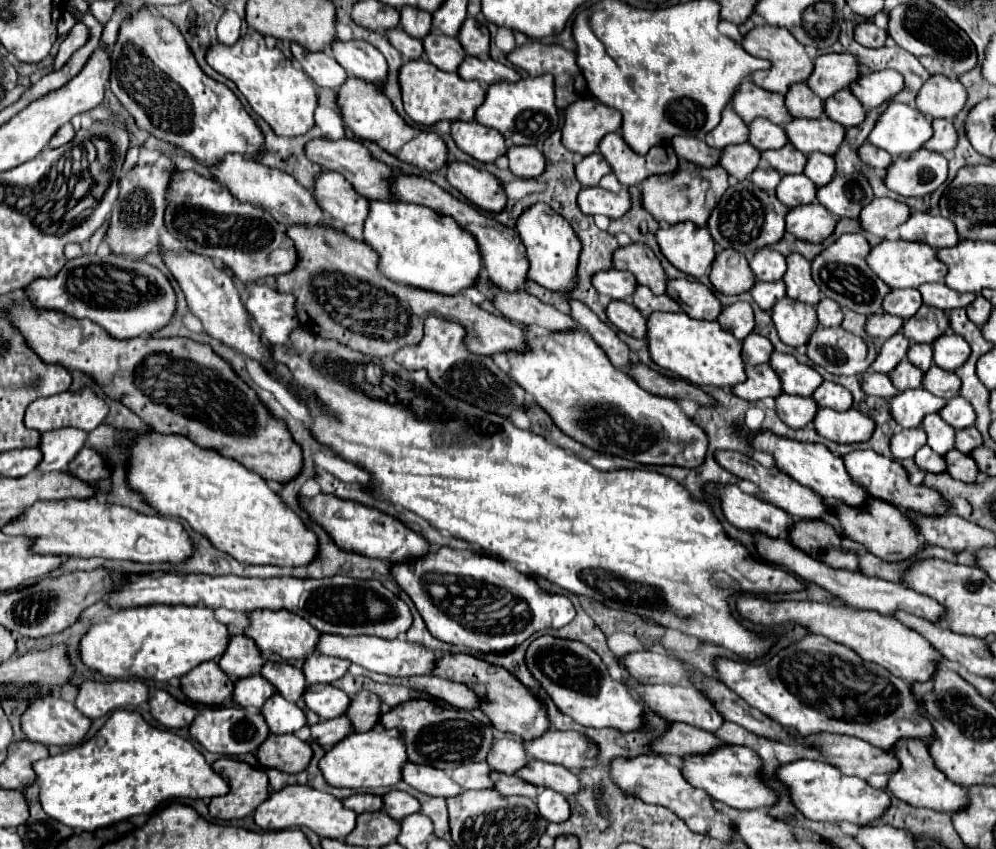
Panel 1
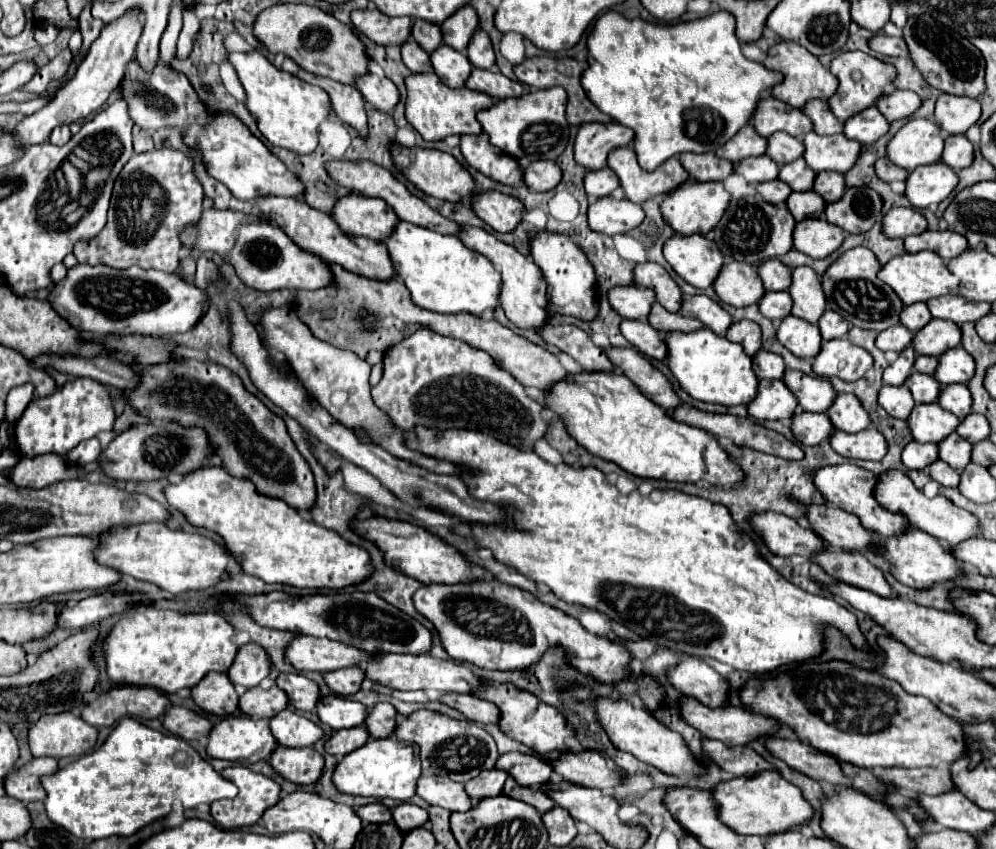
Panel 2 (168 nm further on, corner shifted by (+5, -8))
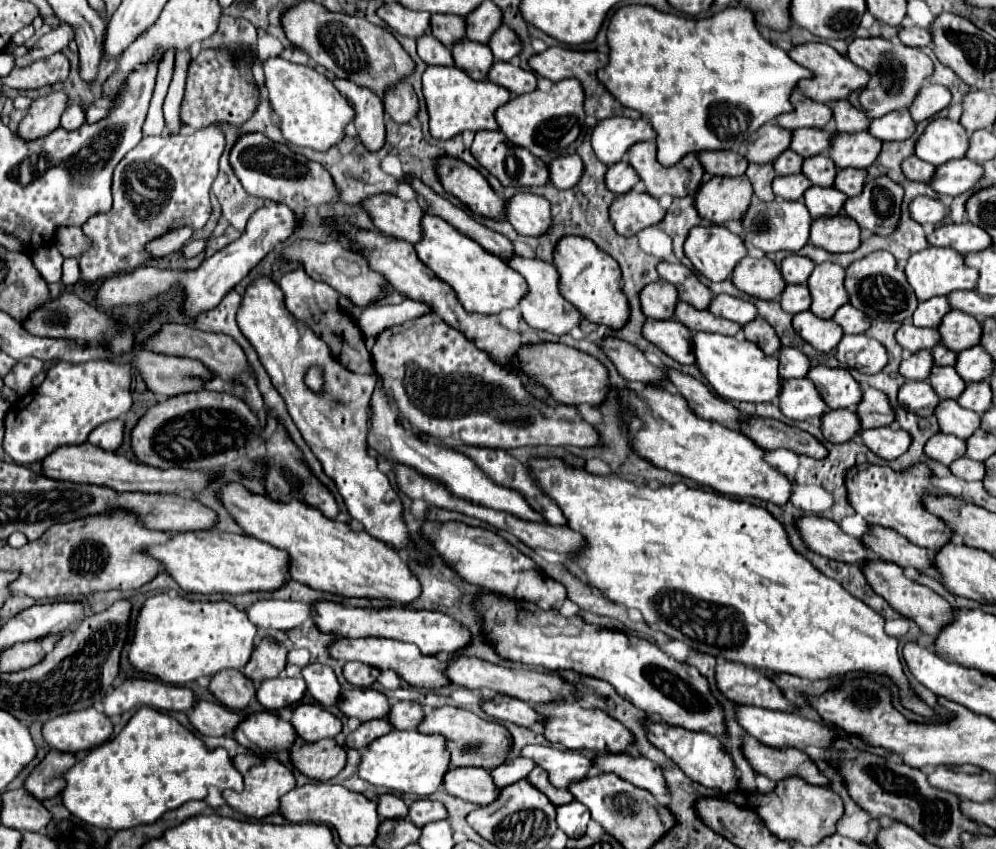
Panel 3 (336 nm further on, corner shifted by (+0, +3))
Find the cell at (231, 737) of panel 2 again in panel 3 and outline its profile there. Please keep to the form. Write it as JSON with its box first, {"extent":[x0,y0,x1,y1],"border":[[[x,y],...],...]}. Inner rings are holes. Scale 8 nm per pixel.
{"extent":[234,712,298,754],"border":[[[258,712],[240,722],[234,738],[254,754],[274,754],[288,750],[298,734],[290,722],[278,718],[274,712]]]}

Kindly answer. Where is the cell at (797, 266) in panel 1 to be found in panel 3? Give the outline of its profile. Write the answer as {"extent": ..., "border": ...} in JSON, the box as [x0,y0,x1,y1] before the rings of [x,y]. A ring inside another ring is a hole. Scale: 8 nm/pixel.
{"extent":[808,262,850,320],"border":[[[832,262],[816,264],[816,268],[808,280],[808,288],[812,292],[810,310],[818,318],[830,320],[840,306],[850,302],[850,298],[846,296],[844,278],[846,278],[846,274],[840,264],[832,264]]]}

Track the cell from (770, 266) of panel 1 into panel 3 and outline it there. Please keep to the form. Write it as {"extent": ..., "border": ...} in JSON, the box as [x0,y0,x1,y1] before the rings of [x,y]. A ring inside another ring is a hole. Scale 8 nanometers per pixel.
{"extent":[780,254,816,284],"border":[[[790,254],[788,258],[782,260],[780,272],[782,272],[782,278],[788,284],[806,284],[806,280],[810,278],[810,272],[814,270],[814,266],[816,266],[814,260],[798,256],[798,254]]]}

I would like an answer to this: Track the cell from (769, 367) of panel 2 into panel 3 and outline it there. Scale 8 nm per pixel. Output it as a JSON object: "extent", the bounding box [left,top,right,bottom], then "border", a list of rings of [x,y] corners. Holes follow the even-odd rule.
{"extent":[778,348,810,380],"border":[[[782,348],[778,354],[778,362],[780,362],[780,376],[784,380],[806,378],[806,372],[810,370],[810,358],[802,354],[798,348]]]}

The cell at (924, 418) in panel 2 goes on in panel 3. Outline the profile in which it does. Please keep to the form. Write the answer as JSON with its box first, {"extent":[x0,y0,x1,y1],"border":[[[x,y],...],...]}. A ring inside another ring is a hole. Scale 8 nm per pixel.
{"extent":[936,400,980,440],"border":[[[942,400],[936,408],[936,418],[944,434],[954,434],[962,440],[970,438],[980,428],[980,416],[962,408],[956,400]]]}

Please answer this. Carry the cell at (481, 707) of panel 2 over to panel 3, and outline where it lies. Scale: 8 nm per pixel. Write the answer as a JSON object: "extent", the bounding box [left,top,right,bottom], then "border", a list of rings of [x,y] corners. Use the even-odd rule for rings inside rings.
{"extent":[484,696,544,728],"border":[[[498,696],[494,700],[486,700],[484,702],[484,712],[492,718],[496,718],[498,722],[512,722],[524,728],[532,728],[534,724],[542,724],[544,716],[540,712],[534,710],[532,704],[526,704],[518,698],[510,698],[510,696]]]}

